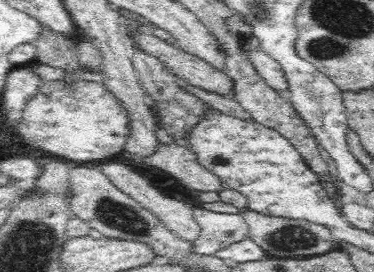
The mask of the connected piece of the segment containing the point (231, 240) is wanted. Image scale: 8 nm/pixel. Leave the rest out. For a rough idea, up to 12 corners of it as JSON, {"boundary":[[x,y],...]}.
{"boundary":[[195,208],[188,250],[214,252],[248,238],[242,215]]}

